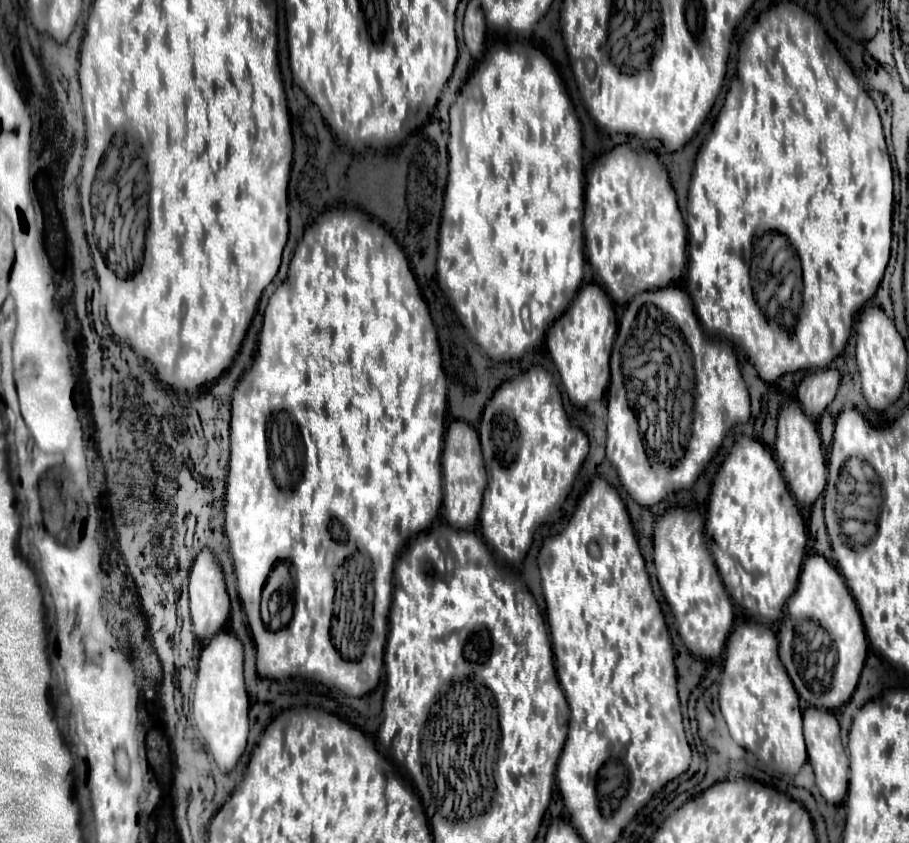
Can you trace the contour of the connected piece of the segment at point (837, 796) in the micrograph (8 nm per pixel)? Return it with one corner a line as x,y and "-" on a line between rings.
808,707
804,711
804,739
808,747
808,761
814,767
816,785
822,793
822,797
828,803
842,803
848,793
848,773
850,773
850,761
846,755
846,749
840,739
840,723
834,717
832,711

